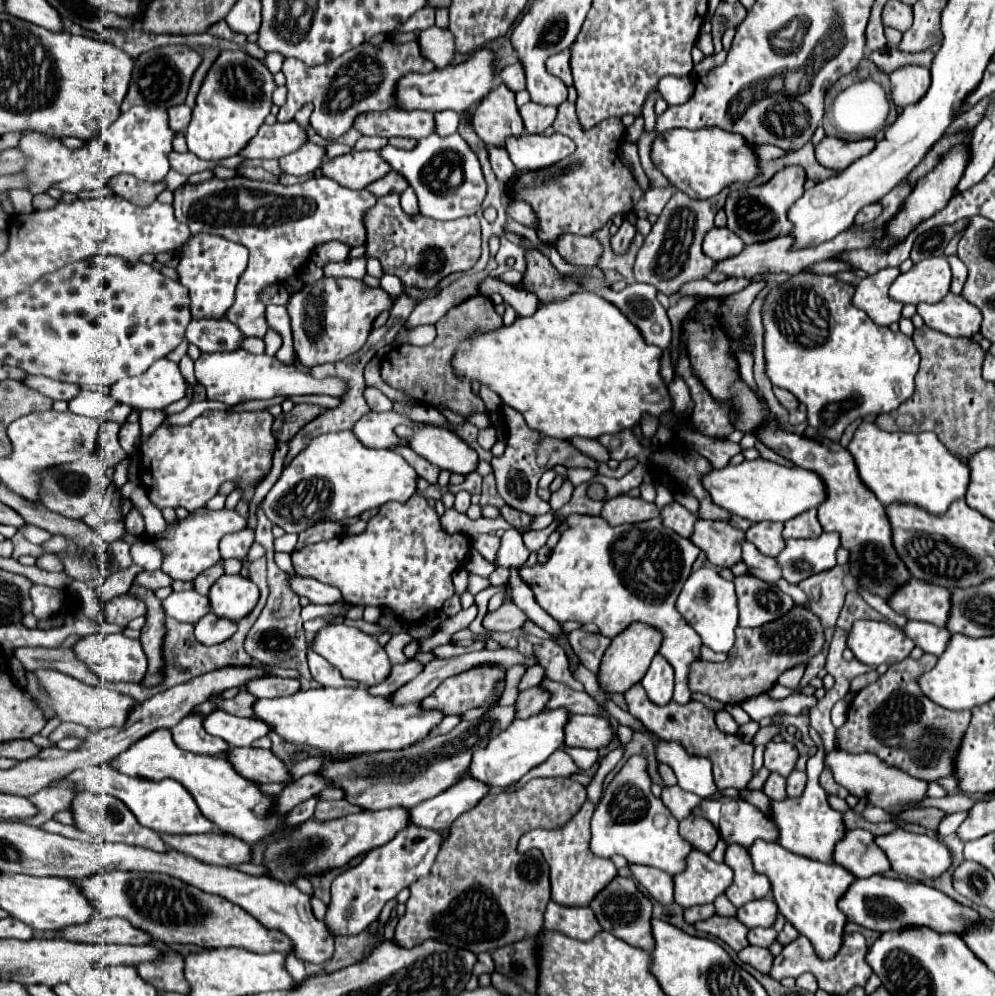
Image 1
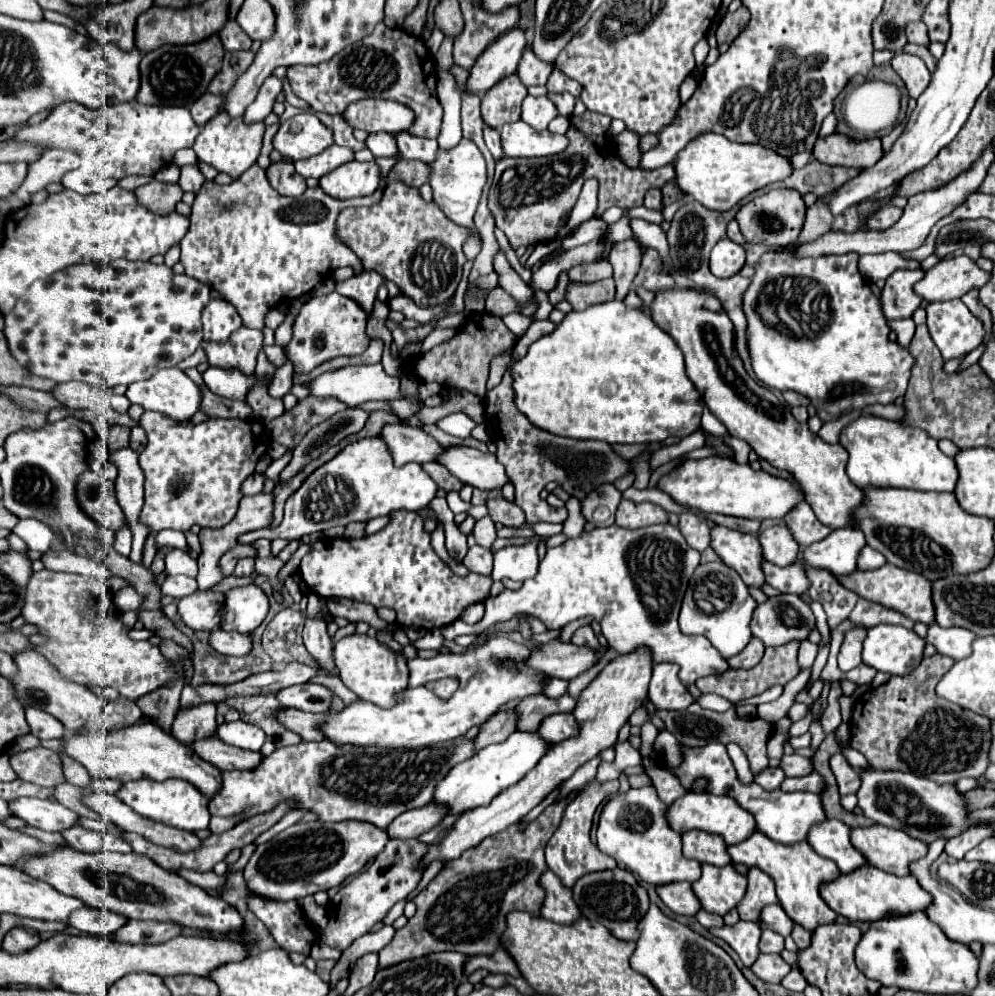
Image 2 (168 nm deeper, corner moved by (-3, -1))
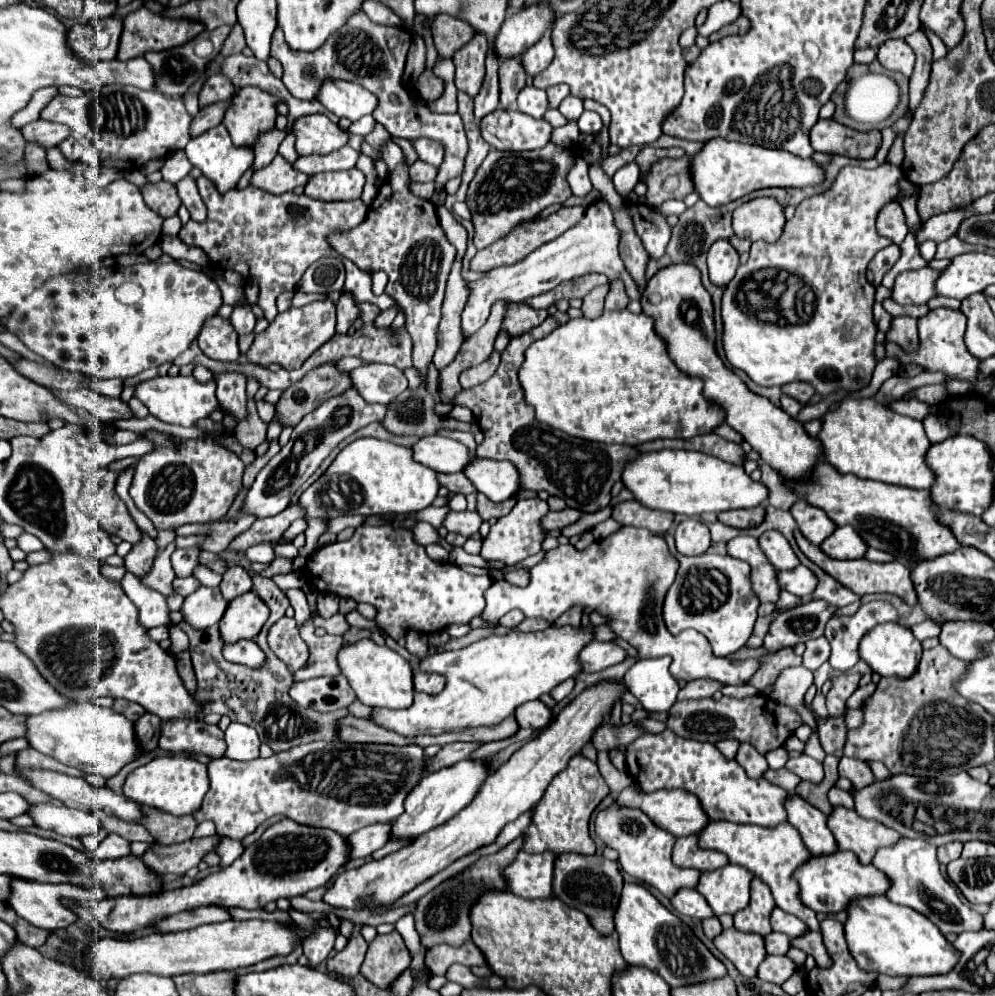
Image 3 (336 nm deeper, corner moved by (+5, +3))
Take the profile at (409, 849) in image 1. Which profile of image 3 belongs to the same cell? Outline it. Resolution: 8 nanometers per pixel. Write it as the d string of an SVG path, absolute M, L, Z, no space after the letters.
M317 928L317 932L303 944L303 954L309 960L309 968L315 968L317 964L325 962L329 952L333 950L333 940L335 940L335 930L325 930Z

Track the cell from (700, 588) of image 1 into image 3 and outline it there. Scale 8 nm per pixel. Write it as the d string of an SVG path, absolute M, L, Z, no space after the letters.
M701 554L701 556L679 556L679 572L675 582L665 594L663 602L663 620L671 634L679 634L687 628L701 632L715 656L729 656L743 648L753 632L757 620L759 598L751 588L751 568L747 562L741 562L731 556Z

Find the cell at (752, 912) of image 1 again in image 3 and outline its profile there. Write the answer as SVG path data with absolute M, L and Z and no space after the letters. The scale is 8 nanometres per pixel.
M781 908L773 910L773 914L771 914L771 926L773 926L775 932L783 932L789 938L799 938L805 932L809 932L807 924L801 918L797 918L797 916L781 910Z

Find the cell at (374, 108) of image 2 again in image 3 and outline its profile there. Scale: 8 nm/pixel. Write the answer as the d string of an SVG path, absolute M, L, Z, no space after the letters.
M325 80L317 92L317 100L339 118L359 120L365 114L371 114L377 106L377 98L371 96L361 84L345 80Z

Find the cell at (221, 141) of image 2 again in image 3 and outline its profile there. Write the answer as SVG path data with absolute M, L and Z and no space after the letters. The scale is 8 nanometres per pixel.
M219 124L217 128L193 138L193 140L189 140L189 144L185 146L185 154L187 154L189 162L195 168L199 168L215 184L215 188L219 192L227 192L227 190L235 188L239 178L243 176L243 172L247 168L251 168L251 164L253 164L253 152L249 152L249 148L233 146L231 136L223 124Z

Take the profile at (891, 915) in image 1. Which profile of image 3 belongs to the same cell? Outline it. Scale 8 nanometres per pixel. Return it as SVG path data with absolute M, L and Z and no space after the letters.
M833 852L827 856L813 856L805 864L801 864L795 872L793 878L799 884L801 890L801 902L809 906L815 912L823 914L835 914L841 912L849 906L849 902L857 896L867 896L867 894L885 894L885 888L889 888L889 880L877 872L871 864L861 864L853 852Z

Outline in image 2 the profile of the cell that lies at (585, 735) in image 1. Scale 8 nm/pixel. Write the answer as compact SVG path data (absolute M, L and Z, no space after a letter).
M553 714L553 716L547 716L545 722L539 728L539 732L547 740L553 740L553 742L569 740L569 738L577 736L579 730L581 730L581 726L579 726L579 722L575 720L573 714Z

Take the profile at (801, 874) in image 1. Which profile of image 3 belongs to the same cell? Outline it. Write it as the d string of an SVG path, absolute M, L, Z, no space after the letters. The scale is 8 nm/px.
M717 820L717 822L709 822L695 836L697 836L697 844L703 850L723 852L731 864L749 868L761 882L765 882L771 888L771 894L781 910L801 916L803 920L807 920L811 930L815 932L819 930L819 920L815 912L801 904L797 882L791 878L797 866L801 866L801 862L811 858L811 852L805 848L805 844L801 844L801 836L789 822L777 824L775 828L757 828L753 824L729 824L725 820Z

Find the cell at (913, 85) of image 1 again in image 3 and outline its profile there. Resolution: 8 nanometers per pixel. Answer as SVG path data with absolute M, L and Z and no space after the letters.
M891 38L885 40L879 46L877 52L877 60L883 68L891 70L891 72L901 72L905 76L913 74L913 66L915 66L915 54L911 50L911 46L901 40L901 38Z

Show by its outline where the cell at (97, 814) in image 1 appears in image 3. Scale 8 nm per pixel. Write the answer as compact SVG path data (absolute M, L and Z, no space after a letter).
M219 836L211 838L191 838L185 844L171 844L169 848L161 848L161 844L153 844L153 852L143 856L147 868L157 874L177 874L185 876L187 870L197 866L207 852L213 852Z

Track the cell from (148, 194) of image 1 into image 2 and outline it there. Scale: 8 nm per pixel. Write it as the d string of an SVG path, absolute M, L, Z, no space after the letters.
M151 180L149 184L133 190L133 194L137 196L139 204L151 210L153 214L169 214L175 210L175 204L181 200L183 190L179 188L179 184L163 184Z

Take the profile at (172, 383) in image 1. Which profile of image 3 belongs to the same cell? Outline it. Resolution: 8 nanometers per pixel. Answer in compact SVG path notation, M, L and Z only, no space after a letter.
M159 376L153 380L145 380L137 384L135 396L149 408L149 412L169 424L179 426L193 426L201 418L209 418L211 412L217 410L217 398L215 398L215 382L209 380L205 384L197 382L193 376Z

